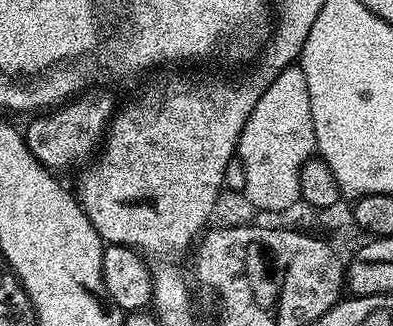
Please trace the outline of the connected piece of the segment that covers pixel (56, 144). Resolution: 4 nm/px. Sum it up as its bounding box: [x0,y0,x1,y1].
[24,96,116,172]

